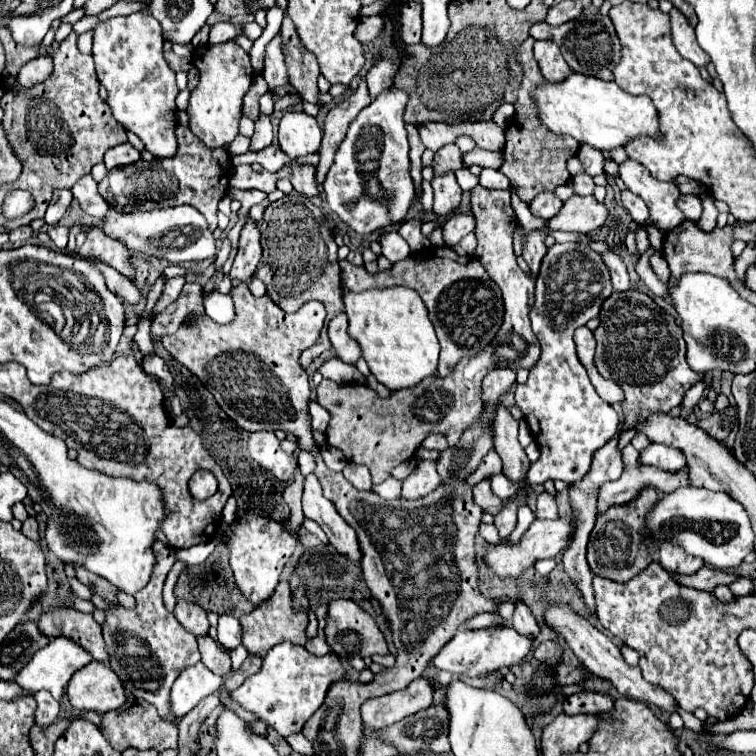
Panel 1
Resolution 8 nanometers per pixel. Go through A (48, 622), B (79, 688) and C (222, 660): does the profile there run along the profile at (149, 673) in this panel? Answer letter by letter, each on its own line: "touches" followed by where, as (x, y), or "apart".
A: touches (104, 643)
B: touches (117, 676)
C: touches (198, 648)

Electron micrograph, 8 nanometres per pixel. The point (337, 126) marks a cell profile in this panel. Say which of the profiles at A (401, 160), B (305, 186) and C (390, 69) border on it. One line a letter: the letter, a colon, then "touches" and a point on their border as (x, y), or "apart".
A: touches (338, 146)
B: touches (316, 181)
C: touches (367, 89)

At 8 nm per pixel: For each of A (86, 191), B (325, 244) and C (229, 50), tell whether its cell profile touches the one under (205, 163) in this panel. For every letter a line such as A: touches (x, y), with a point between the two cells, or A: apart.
A: touches (102, 196)
B: apart
C: touches (203, 142)

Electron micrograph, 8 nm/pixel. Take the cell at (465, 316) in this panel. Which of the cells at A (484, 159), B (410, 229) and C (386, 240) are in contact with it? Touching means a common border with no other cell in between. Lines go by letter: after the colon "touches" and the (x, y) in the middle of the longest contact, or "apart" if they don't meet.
A: apart
B: touches (420, 250)
C: touches (400, 260)

